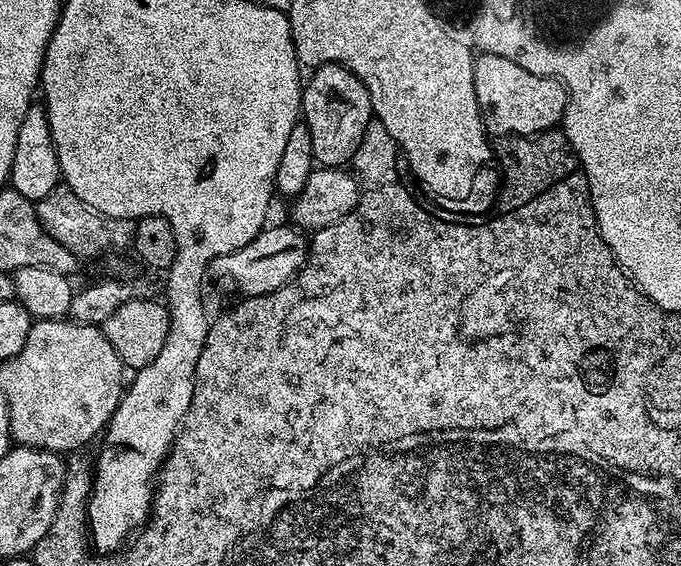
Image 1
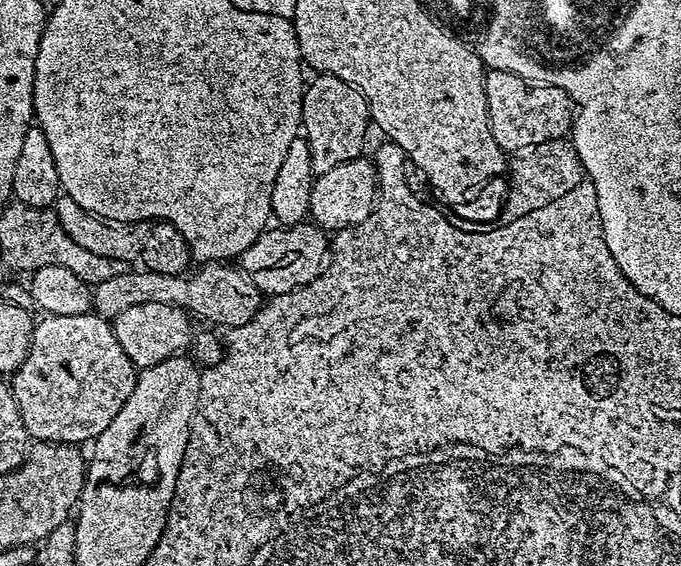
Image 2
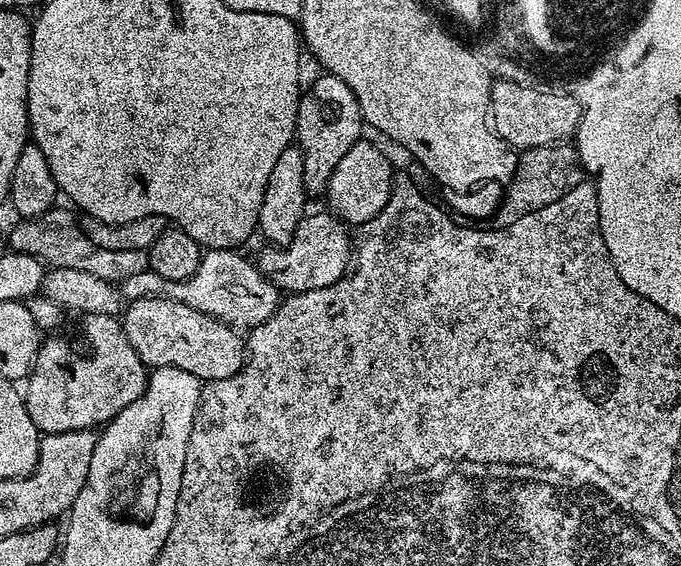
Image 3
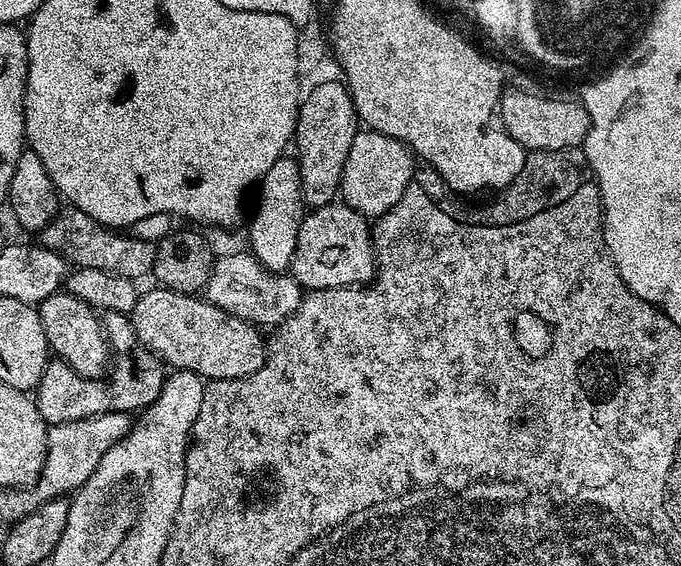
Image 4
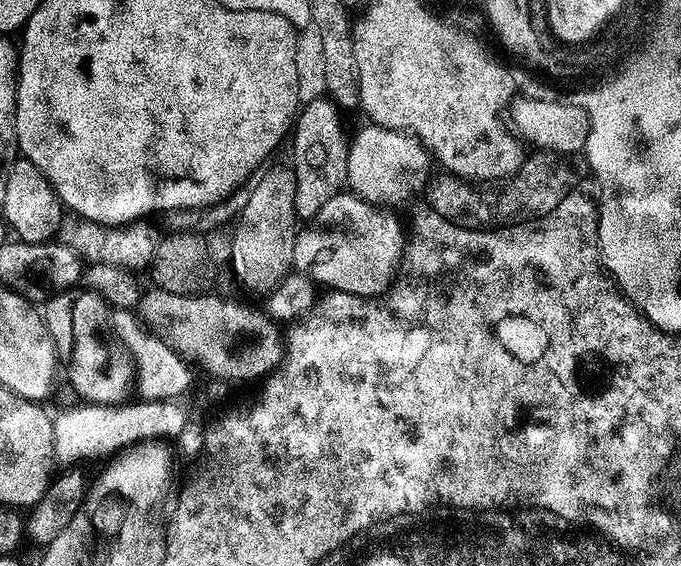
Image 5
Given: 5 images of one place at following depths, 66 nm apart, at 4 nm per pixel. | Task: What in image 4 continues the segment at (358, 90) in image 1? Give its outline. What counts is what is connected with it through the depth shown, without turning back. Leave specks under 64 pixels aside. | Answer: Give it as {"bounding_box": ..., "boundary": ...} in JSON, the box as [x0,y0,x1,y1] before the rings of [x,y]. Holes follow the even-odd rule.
{"bounding_box":[294,80,357,209],"boundary":[[[340,80],[325,82],[301,99],[300,112],[296,115],[294,149],[300,161],[302,198],[309,209],[321,208],[337,199],[342,170],[357,131],[356,107],[352,95]]]}

